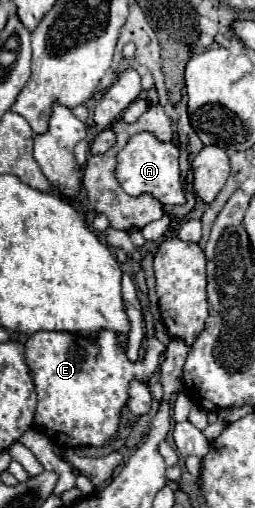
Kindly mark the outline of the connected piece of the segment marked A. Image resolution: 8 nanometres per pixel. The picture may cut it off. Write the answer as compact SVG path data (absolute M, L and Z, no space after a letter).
M148 131L136 133L128 139L126 147L118 153L114 175L122 185L122 189L132 197L148 193L156 197L162 205L184 205L186 179L180 173L178 157L180 157L180 149L174 141L160 141L154 133L148 133Z

